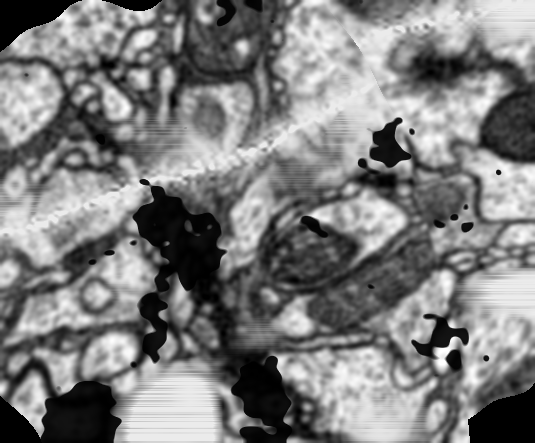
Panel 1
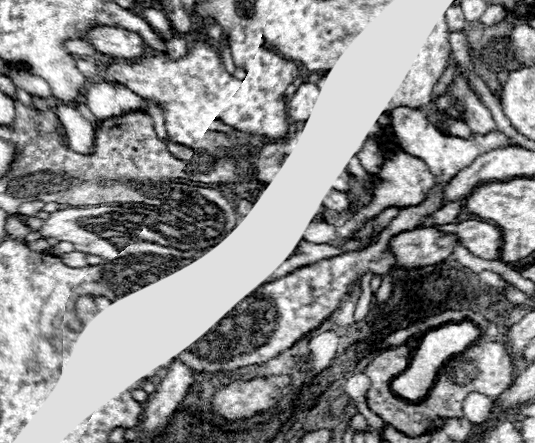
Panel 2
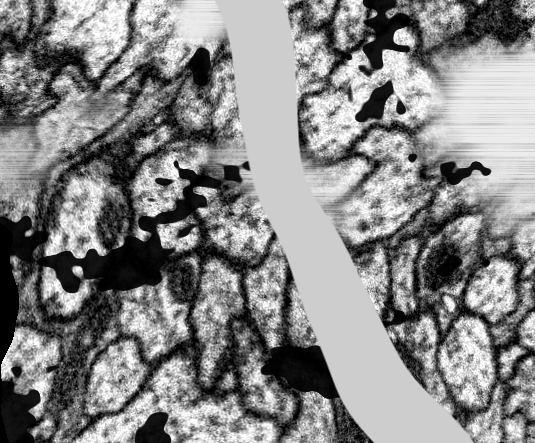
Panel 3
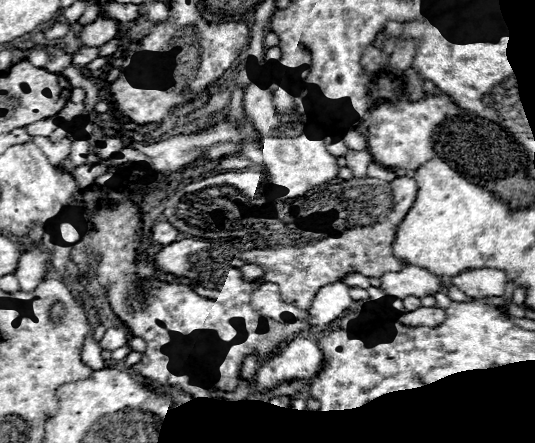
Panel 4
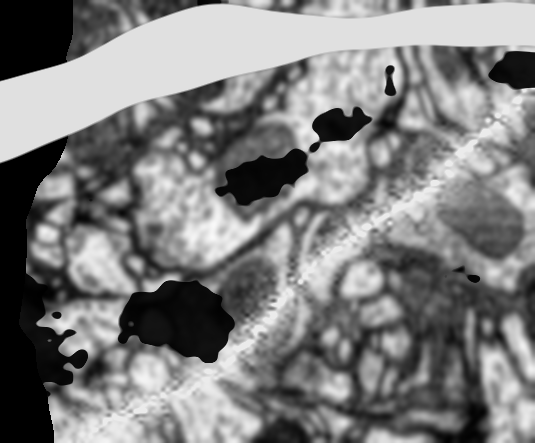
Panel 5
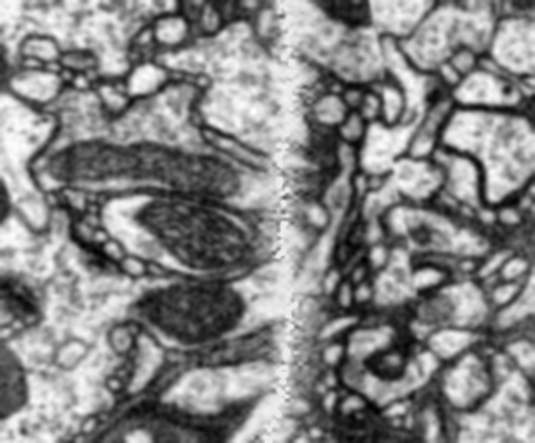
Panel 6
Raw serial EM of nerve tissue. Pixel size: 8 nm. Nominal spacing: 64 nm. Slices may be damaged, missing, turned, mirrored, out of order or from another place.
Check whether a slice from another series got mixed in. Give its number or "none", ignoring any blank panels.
3

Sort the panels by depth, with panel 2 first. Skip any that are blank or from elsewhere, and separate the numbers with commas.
2, 6, 1, 4, 5

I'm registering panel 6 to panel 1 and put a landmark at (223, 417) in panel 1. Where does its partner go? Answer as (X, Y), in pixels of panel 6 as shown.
(374, 116)

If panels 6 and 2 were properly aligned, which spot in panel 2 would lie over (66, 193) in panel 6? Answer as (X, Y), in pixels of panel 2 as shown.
(25, 209)

